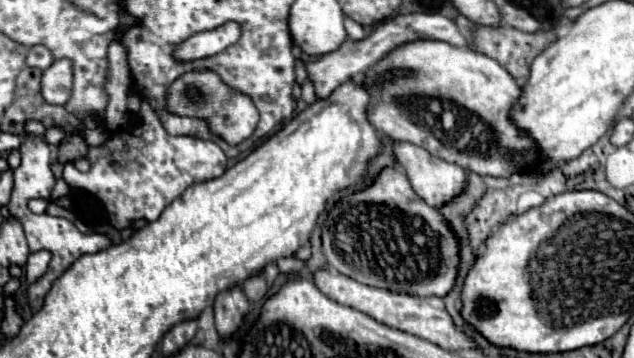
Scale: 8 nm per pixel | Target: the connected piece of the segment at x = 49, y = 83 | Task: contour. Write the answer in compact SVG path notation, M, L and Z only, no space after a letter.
M56 60L42 74L42 96L50 104L66 104L72 94L72 62Z

